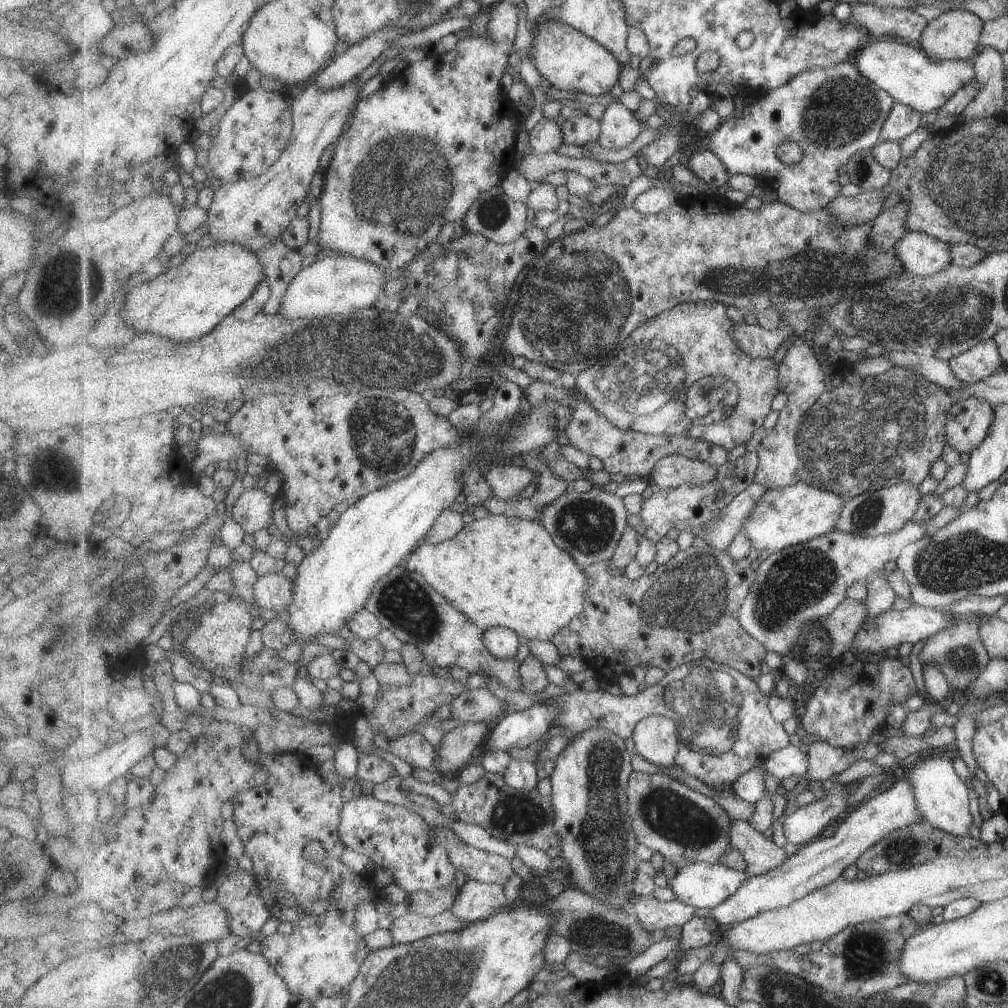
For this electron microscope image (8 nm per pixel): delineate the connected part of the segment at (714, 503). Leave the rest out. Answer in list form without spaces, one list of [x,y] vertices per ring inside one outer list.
[[[757,450],[749,451],[745,452],[742,457],[721,465],[715,480],[706,485],[683,483],[678,487],[668,489],[652,486],[650,497],[642,501],[638,512],[646,527],[643,536],[658,543],[673,528],[678,528],[680,532],[686,532],[689,528],[694,538],[701,537],[706,527],[709,527],[723,514],[723,510],[735,500],[735,497],[756,482],[759,463],[760,458]]]

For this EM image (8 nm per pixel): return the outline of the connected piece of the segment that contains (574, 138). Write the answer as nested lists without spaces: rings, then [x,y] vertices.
[[[598,113],[577,115],[567,119],[562,125],[564,144],[583,146],[599,140],[602,133],[602,124]]]

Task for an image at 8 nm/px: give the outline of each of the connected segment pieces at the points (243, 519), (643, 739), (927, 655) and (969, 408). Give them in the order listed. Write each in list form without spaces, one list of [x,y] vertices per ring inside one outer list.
[[[246,489],[232,508],[233,517],[246,533],[266,530],[274,522],[273,502],[275,497],[269,496],[263,489]]]
[[[649,715],[641,719],[632,736],[635,752],[657,766],[676,764],[681,747],[681,734],[675,719],[665,715]]]
[[[972,618],[957,625],[949,625],[947,628],[932,634],[924,643],[919,654],[919,660],[922,666],[927,663],[933,663],[937,666],[938,671],[942,672],[942,675],[950,684],[953,696],[956,692],[959,692],[961,698],[963,698],[962,692],[964,688],[974,680],[982,668],[985,668],[987,661],[990,659],[978,635],[979,627],[979,624]]]
[[[973,397],[954,401],[947,413],[947,444],[958,453],[970,453],[985,440],[993,416],[988,402]]]

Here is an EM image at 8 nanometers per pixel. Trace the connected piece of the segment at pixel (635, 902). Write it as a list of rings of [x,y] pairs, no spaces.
[[[633,895],[628,908],[635,913],[641,924],[653,932],[669,926],[685,926],[697,912],[697,907],[685,904],[681,899],[662,901],[655,897]]]

